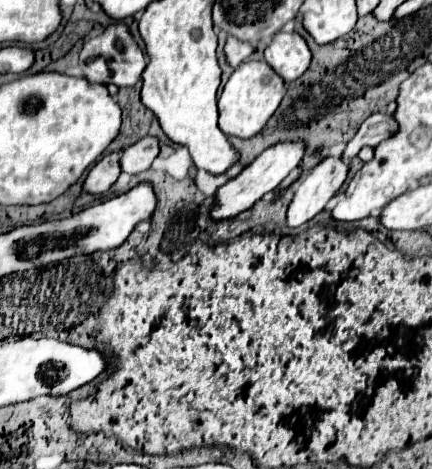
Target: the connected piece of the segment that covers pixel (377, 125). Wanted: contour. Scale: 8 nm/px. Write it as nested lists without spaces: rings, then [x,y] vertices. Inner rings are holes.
[[[378,113],[372,114],[362,123],[354,138],[347,144],[342,159],[350,161],[350,159],[358,155],[363,146],[375,148],[397,131],[398,124],[393,114],[389,115],[388,119],[385,120],[380,119]]]

